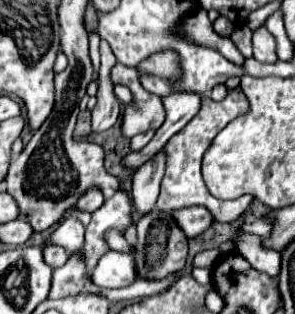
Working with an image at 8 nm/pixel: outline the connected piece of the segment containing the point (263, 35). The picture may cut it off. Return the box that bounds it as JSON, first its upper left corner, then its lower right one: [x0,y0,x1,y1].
[253,27,277,63]

